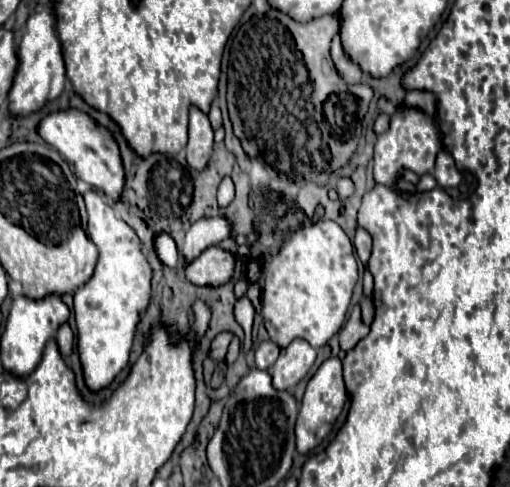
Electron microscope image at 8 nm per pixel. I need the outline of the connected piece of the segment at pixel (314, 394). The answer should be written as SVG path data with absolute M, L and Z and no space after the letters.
M329 358L329 360L325 360L319 366L319 370L315 372L315 376L309 380L305 396L303 396L303 402L301 402L301 410L299 410L297 426L295 426L297 450L301 454L313 450L331 432L333 422L341 414L345 402L347 402L347 388L345 388L345 382L343 382L341 360L339 358Z

